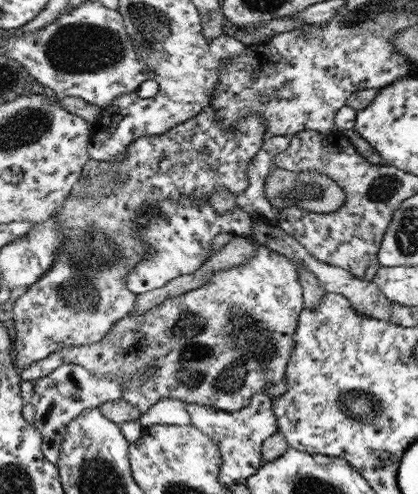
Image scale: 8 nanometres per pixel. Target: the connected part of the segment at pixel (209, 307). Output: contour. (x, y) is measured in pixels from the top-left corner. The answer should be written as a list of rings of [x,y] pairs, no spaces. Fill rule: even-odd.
[[[255,242],[254,245],[256,252],[249,263],[218,271],[197,289],[169,297],[158,307],[155,306],[141,315],[122,318],[95,343],[61,348],[46,359],[31,363],[27,369],[19,372],[20,376],[23,380],[43,377],[55,367],[53,357],[61,357],[68,364],[83,366],[97,379],[112,377],[116,381],[124,381],[126,388],[122,398],[141,413],[165,397],[180,399],[186,404],[208,405],[219,411],[239,411],[247,407],[256,393],[266,392],[272,384],[285,380],[286,368],[295,347],[294,336],[298,320],[305,309],[297,267],[284,255],[261,243]],[[145,366],[155,366],[157,370],[142,384],[138,384],[131,377]]]

